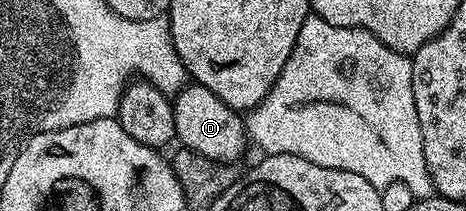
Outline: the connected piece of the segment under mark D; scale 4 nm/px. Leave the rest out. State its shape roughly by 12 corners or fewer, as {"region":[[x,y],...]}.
{"region":[[200,84],[172,100],[176,140],[236,162],[245,117]]}

